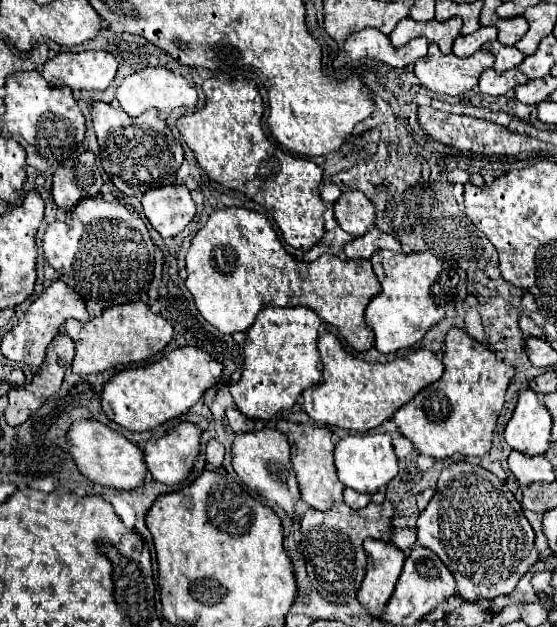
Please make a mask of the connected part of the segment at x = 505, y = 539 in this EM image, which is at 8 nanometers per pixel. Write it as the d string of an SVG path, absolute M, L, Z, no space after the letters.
M466 461L452 463L440 473L436 493L418 517L416 533L418 543L432 549L444 561L456 579L458 595L470 603L480 603L498 595L510 595L516 589L520 577L526 575L528 569L540 559L540 551L534 545L534 529L530 527L520 503L504 485L504 481L500 481L494 473Z

